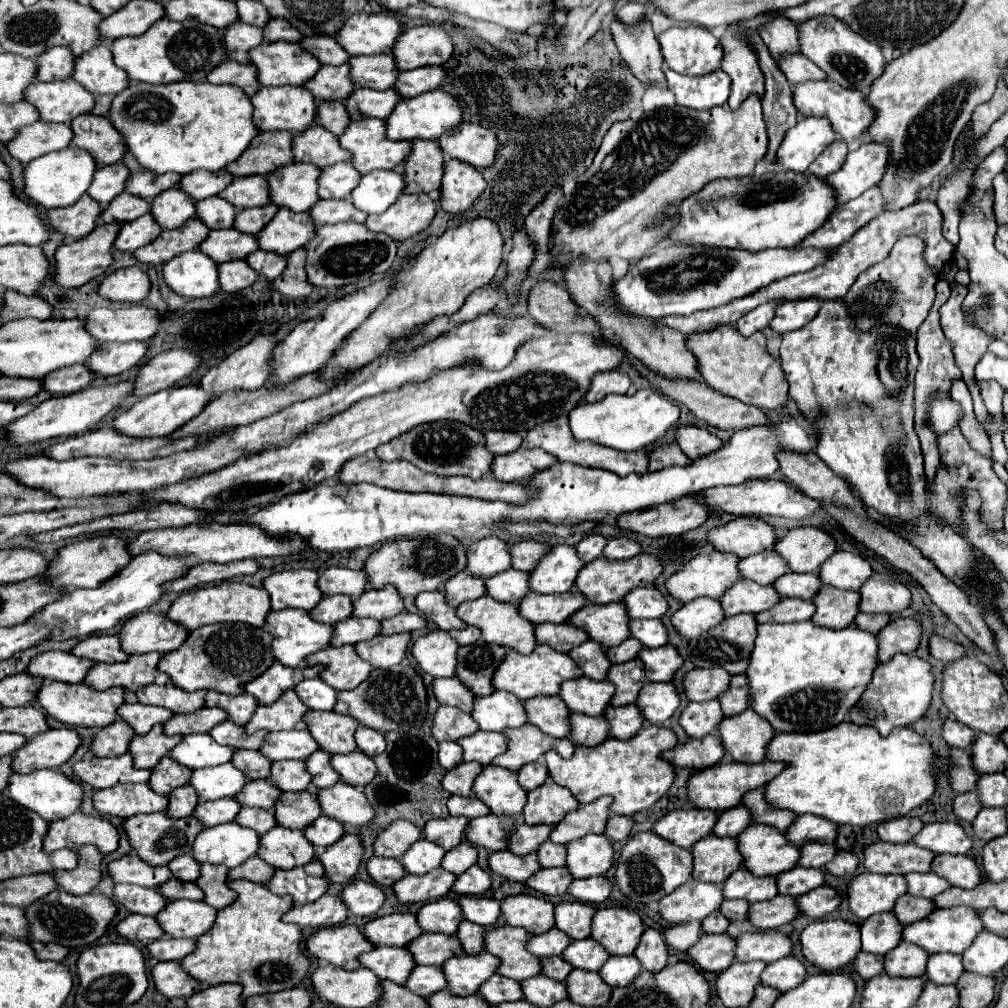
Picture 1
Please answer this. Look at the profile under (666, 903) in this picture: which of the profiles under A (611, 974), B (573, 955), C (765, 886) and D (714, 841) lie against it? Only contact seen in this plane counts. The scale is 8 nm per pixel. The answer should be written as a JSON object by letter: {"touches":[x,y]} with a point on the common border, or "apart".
{"A":"apart","B":"apart","C":{"touches":[723,892]},"D":{"touches":[706,881]}}

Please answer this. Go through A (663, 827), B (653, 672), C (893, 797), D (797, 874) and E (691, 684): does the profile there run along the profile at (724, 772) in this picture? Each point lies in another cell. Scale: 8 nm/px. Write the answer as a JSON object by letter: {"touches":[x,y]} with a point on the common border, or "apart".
{"A":{"touches":[705,809]},"B":"apart","C":{"touches":[779,772]},"D":"apart","E":"apart"}

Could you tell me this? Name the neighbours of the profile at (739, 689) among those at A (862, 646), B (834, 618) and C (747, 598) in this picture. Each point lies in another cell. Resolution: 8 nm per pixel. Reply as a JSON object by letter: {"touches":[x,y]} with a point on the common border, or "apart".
{"A":{"touches":[749,688]},"B":"apart","C":"apart"}

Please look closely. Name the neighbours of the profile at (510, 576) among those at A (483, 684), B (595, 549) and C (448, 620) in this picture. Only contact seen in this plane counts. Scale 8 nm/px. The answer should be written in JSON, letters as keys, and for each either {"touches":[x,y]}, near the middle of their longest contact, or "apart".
{"A":"apart","B":"apart","C":"apart"}

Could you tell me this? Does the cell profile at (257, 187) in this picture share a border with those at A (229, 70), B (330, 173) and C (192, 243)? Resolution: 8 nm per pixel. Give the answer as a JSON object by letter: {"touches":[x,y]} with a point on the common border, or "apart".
{"A":"apart","B":"apart","C":"apart"}

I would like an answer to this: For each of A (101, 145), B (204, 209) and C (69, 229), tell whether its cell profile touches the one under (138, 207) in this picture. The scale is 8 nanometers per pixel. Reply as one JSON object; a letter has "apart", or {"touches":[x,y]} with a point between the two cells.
{"A":"apart","B":"apart","C":{"touches":[100,215]}}

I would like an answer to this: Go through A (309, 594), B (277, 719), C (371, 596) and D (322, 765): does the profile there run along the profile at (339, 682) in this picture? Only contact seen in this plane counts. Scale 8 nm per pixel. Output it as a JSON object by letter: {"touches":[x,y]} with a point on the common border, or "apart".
{"A":"apart","B":"apart","C":"apart","D":"apart"}

